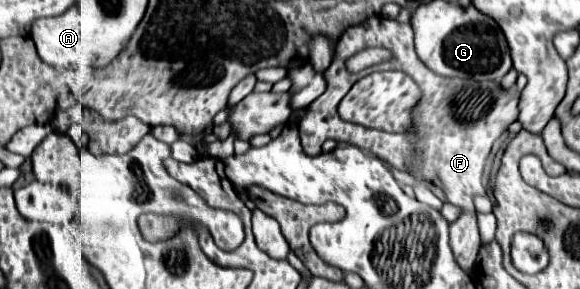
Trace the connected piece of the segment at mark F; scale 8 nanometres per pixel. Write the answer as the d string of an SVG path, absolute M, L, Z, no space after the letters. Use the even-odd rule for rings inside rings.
M368 17L364 23L348 27L342 37L336 43L336 51L332 57L330 67L326 69L326 81L328 89L324 91L322 97L312 101L306 107L304 117L300 119L300 139L302 147L308 155L318 155L320 147L326 139L334 141L344 141L350 145L356 145L360 149L366 149L368 153L384 159L388 165L396 169L396 163L404 163L404 169L410 171L408 167L410 161L414 161L418 155L418 175L424 177L426 181L434 183L440 187L446 195L446 201L460 207L462 215L456 219L456 223L450 225L450 243L452 251L456 251L456 257L460 259L460 267L464 271L472 271L478 249L482 247L480 241L480 231L476 223L476 207L474 207L474 197L476 195L486 195L486 189L482 185L482 175L484 175L484 165L490 155L490 149L494 141L508 129L510 123L518 119L516 103L518 103L518 91L514 89L504 89L496 81L484 81L476 83L474 79L456 79L456 77L442 77L432 73L416 55L414 51L414 41L412 41L412 25L392 21L392 19L382 19L382 17ZM366 47L384 47L392 53L388 61L382 61L378 65L372 65L360 73L348 73L344 67L344 61L366 49ZM386 69L400 69L406 75L410 75L416 85L422 91L420 103L416 105L416 137L414 135L394 135L378 129L364 129L354 123L346 123L338 117L338 103L340 99L350 91L354 81L358 81L362 75L368 75L372 71L386 71Z

